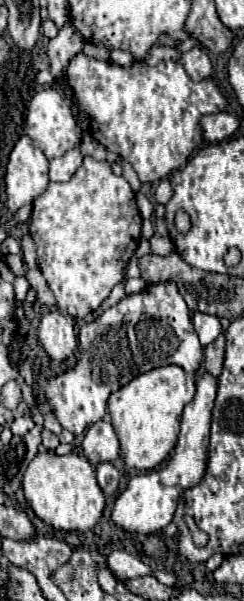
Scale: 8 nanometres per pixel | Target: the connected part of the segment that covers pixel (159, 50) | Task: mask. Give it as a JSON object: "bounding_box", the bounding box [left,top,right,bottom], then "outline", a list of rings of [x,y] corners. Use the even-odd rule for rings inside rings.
{"bounding_box":[146,47,182,65],"outline":[[[154,47],[154,49],[150,51],[150,55],[146,57],[146,63],[156,65],[156,63],[160,63],[162,59],[172,59],[172,61],[176,61],[176,59],[180,57],[180,53],[182,53],[182,51],[170,49],[170,47]]]}

